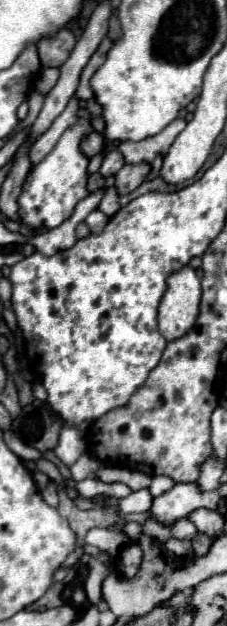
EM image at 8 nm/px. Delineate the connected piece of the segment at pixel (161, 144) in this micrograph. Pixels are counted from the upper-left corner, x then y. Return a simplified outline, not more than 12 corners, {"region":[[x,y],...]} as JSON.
{"region":[[174,119],[154,137],[120,143],[126,163],[152,163],[186,127]]}

